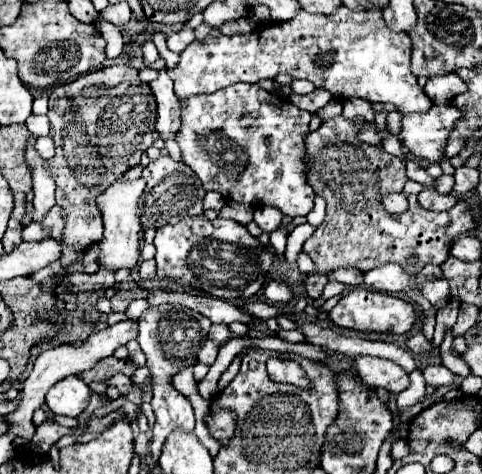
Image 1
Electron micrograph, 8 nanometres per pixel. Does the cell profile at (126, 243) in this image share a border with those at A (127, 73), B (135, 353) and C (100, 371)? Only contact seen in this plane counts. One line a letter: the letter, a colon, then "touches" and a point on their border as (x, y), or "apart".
A: touches (97, 206)
B: apart
C: apart

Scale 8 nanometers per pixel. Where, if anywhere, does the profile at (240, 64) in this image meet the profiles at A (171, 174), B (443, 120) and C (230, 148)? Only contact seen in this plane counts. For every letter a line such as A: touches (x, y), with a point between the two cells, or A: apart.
A: apart
B: touches (419, 111)
C: touches (218, 89)

